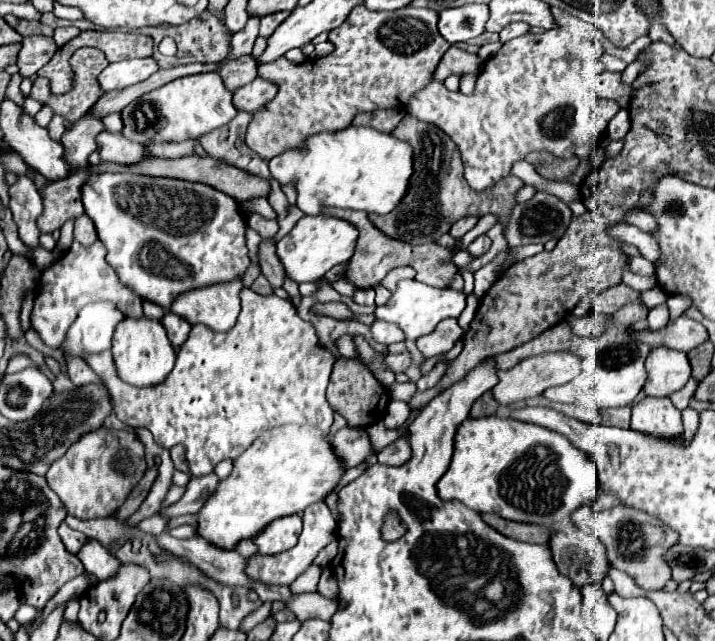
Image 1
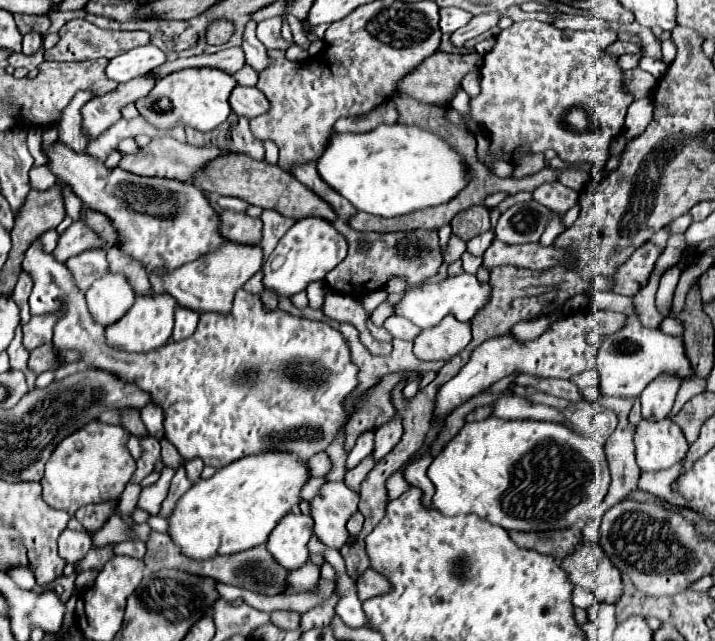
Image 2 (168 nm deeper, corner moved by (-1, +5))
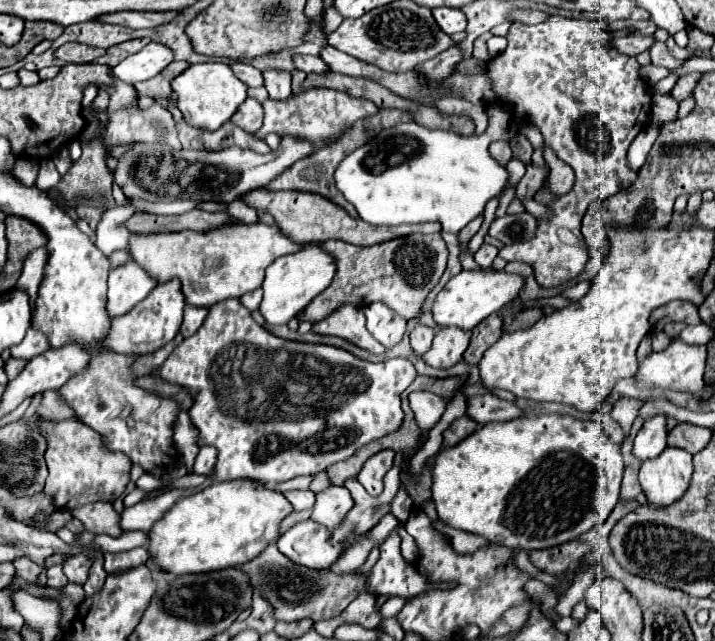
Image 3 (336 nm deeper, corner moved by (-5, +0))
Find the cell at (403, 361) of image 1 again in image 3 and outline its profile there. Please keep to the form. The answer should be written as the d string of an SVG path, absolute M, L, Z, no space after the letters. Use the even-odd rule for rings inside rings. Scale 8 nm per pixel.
M344 303L340 305L336 311L332 311L326 319L314 323L312 331L322 333L322 335L338 335L370 353L382 355L386 351L386 347L382 347L382 343L378 343L368 331L366 331L366 321L362 315L362 309L352 305L352 303Z

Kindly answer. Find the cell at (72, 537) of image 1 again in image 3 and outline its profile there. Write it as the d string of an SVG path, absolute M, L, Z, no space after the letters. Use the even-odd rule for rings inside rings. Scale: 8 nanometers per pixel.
M72 555L72 557L66 557L64 563L62 563L62 569L68 577L68 581L74 581L74 583L84 583L86 577L88 577L88 569L90 569L92 561L86 557L86 555Z

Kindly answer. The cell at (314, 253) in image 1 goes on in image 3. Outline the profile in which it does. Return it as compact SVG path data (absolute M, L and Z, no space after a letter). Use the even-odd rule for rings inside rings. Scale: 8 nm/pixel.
M304 243L300 251L278 257L268 269L266 279L262 283L264 299L260 305L260 313L264 315L268 325L284 325L294 315L302 313L306 305L322 293L336 275L336 259L328 251L322 249L320 243Z

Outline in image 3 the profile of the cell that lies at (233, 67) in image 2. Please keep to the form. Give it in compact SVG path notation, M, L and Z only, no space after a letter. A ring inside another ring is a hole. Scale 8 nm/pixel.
M230 63L230 69L232 69L232 73L234 73L240 81L244 81L248 87L258 87L258 85L262 85L262 75L260 75L258 69L254 69L254 67L250 67L250 65L244 65L244 63Z

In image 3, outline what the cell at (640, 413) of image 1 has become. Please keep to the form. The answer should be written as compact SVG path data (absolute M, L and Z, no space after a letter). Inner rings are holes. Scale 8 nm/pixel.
M666 447L658 457L646 459L640 467L640 485L654 505L678 501L692 475L692 455L680 447Z

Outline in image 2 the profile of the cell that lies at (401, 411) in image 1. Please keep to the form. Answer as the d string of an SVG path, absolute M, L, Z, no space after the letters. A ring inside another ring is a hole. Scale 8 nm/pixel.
M396 416L392 422L388 422L386 426L378 428L378 432L374 432L374 450L372 450L372 458L374 462L380 462L400 440L402 436L402 422Z

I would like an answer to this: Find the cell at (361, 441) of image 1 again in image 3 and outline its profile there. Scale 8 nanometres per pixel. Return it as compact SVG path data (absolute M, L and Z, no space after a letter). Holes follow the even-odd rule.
M304 475L304 477L294 477L294 479L290 479L290 481L284 481L284 483L276 483L276 487L274 489L278 489L278 491L288 491L288 489L308 489L308 485L310 485L310 481L312 481L314 477L312 475Z

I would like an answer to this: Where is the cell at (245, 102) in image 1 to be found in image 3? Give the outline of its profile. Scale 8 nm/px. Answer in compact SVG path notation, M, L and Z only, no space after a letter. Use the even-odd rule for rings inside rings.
M246 99L240 107L238 107L238 111L234 113L234 117L230 119L234 125L238 125L238 127L242 127L244 131L248 131L248 133L254 133L254 131L258 131L258 127L262 127L262 119L264 119L264 109L262 109L262 105L256 101L256 99Z

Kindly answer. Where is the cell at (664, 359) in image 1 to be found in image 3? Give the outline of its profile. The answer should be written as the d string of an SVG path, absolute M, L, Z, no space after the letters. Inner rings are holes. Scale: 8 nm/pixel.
M662 413L652 415L640 427L640 431L638 431L636 439L634 439L634 451L632 453L640 461L646 461L646 459L652 459L652 457L660 455L664 451L664 447L668 445L666 435L668 435L668 431L666 431L666 415L662 415Z

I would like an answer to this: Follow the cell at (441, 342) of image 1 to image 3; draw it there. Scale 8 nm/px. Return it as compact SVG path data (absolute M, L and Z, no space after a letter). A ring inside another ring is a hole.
M440 327L434 335L432 347L422 355L422 359L430 367L452 367L458 361L462 361L462 355L470 345L470 337L472 333L460 327Z

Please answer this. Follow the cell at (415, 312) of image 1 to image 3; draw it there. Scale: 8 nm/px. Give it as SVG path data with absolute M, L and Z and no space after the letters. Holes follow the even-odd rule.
M462 271L456 277L452 277L444 289L436 295L432 303L432 315L436 325L456 325L460 329L472 331L480 321L484 321L488 315L500 311L508 301L516 299L522 289L524 279L518 275L510 275L506 271Z

